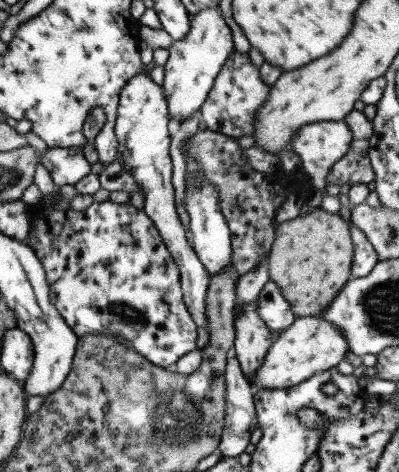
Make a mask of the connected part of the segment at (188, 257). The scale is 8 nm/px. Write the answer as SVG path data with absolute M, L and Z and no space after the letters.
M143 71L134 75L133 78L127 80L125 85L121 87L118 93L118 104L116 107L116 118L114 121L114 134L117 140L115 162L117 162L123 170L133 176L135 184L139 188L139 192L143 195L144 206L143 211L161 236L165 247L172 260L177 264L180 277L180 288L182 298L196 327L203 327L208 333L208 323L204 314L205 294L210 280L205 268L198 261L197 255L187 240L185 240L185 232L179 222L177 213L175 212L175 202L173 202L174 191L171 186L171 159L169 158L169 134L167 133L167 123L169 123L169 114L165 96L161 87L159 87L147 74Z

